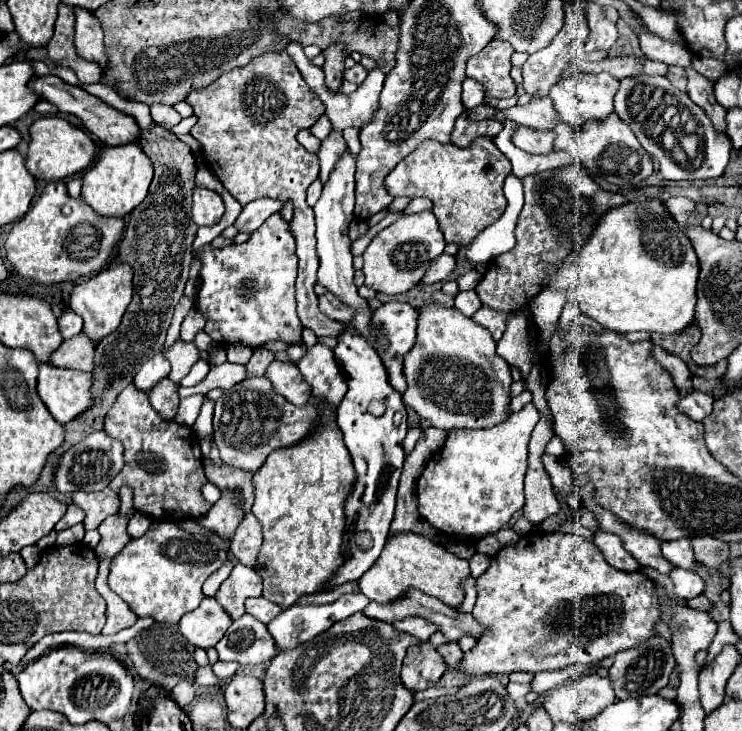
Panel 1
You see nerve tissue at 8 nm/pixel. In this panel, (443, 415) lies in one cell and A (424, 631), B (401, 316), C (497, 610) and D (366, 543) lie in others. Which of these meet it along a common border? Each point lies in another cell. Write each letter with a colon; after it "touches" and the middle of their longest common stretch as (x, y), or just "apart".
A: apart
B: touches (408, 352)
C: apart
D: touches (404, 402)

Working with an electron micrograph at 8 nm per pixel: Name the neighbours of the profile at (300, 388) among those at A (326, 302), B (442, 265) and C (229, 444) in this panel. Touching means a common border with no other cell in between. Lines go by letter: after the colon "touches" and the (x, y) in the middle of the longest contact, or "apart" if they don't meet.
A: apart
B: apart
C: touches (283, 396)

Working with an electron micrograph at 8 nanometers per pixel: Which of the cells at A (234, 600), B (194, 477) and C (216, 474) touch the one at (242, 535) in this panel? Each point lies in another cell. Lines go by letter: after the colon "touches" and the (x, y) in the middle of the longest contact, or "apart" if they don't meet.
A: touches (245, 564)
B: apart
C: touches (238, 524)

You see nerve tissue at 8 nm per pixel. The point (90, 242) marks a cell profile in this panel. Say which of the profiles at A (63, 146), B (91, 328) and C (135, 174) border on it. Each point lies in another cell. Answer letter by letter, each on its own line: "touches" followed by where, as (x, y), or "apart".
A: touches (57, 180)
B: touches (101, 271)
C: touches (98, 212)

